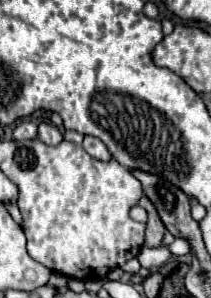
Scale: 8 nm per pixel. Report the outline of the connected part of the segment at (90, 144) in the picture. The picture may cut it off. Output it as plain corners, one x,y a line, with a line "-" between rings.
84,136
82,148
84,148
90,156
94,156
94,158
98,158
98,160
108,160
108,158
110,158
110,152
106,150
106,146
104,146
98,138
94,138
94,136

